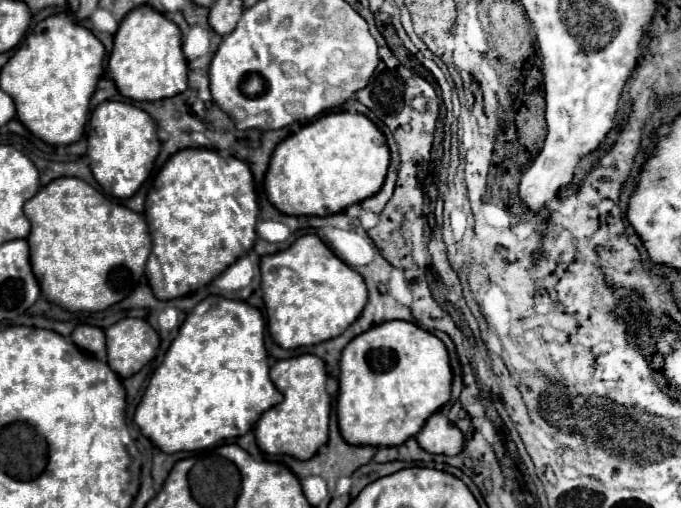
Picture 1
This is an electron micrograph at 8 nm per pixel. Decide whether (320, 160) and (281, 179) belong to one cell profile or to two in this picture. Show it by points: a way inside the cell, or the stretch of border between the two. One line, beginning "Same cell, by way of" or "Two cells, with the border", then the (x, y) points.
Same cell, by way of (313, 172), (284, 183)

